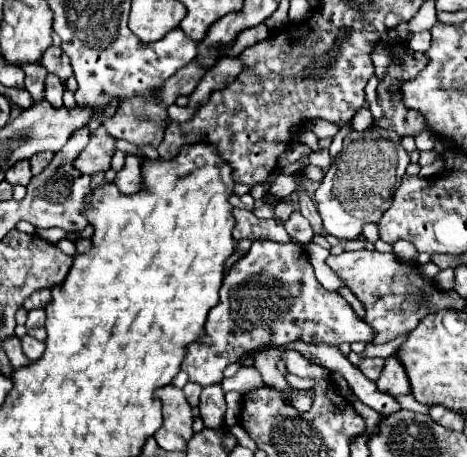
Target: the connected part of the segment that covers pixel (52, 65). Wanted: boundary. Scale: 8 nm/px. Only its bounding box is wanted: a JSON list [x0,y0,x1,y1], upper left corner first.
[41,46,73,80]

